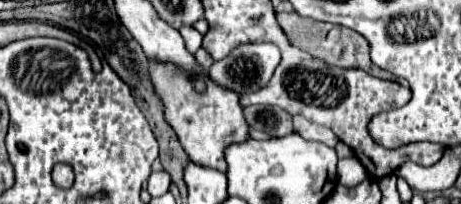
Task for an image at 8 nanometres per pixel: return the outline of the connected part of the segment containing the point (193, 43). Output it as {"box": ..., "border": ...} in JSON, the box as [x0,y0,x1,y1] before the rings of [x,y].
{"box":[179,26,203,54],"border":[[[192,26],[181,27],[179,31],[186,43],[188,51],[195,54],[202,46],[203,35],[196,31]]]}

